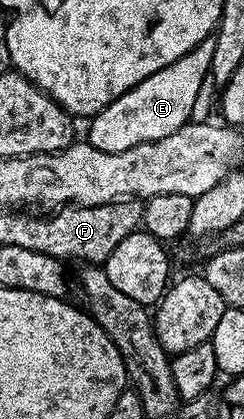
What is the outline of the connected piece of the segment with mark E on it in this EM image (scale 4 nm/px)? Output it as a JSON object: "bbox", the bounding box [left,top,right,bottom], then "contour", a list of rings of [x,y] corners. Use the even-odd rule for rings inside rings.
{"bbox":[86,37,214,153],"contour":[[[211,37],[196,45],[186,56],[179,57],[166,68],[159,69],[141,84],[126,91],[102,112],[93,115],[90,132],[86,135],[87,141],[98,150],[114,153],[174,134],[191,121],[194,104],[202,96],[204,82],[207,83],[211,73],[213,54],[214,42]]]}

